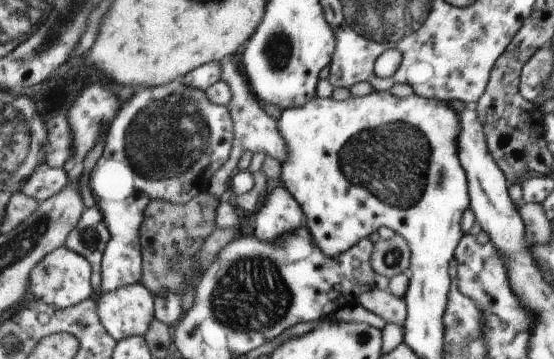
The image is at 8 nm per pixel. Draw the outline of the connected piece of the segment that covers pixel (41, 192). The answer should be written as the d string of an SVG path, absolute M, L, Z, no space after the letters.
M48 164L36 166L36 170L32 176L28 178L28 182L24 184L24 188L20 193L44 202L48 198L52 198L62 188L66 188L70 184L70 178L74 174L64 172L64 169L50 168Z

